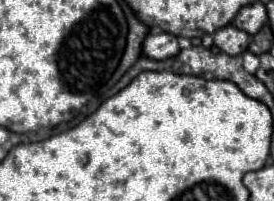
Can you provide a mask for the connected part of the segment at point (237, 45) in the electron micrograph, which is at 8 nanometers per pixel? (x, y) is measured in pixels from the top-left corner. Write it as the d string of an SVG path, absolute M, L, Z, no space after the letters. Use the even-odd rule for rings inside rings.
M227 25L227 27L219 29L213 35L213 39L215 39L215 45L227 55L241 55L249 47L249 35L241 29L233 27L233 25Z

